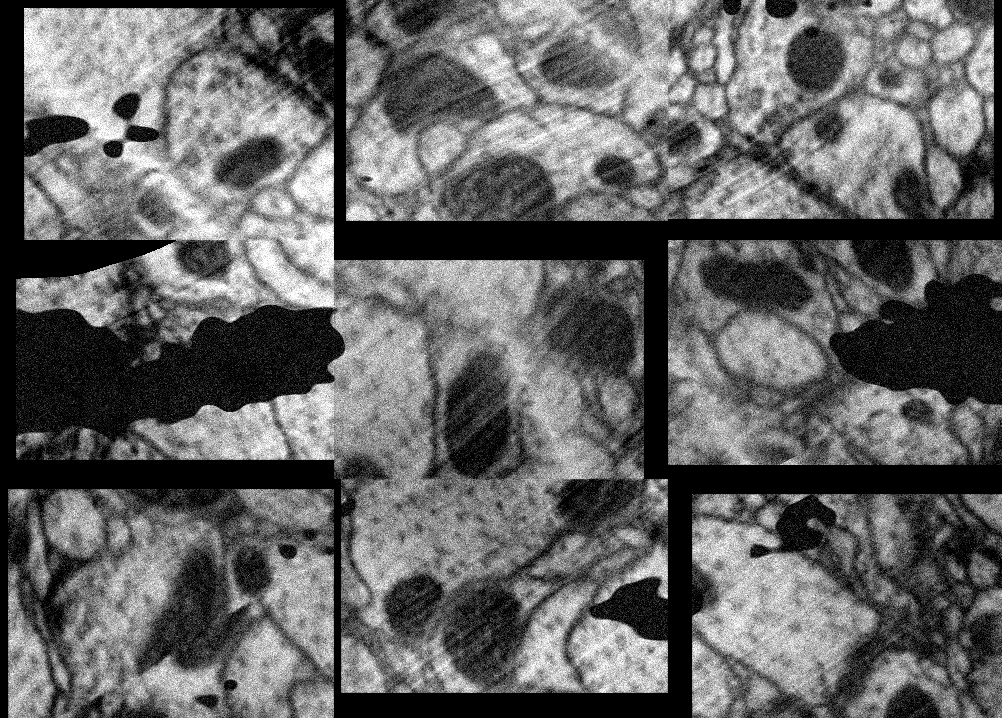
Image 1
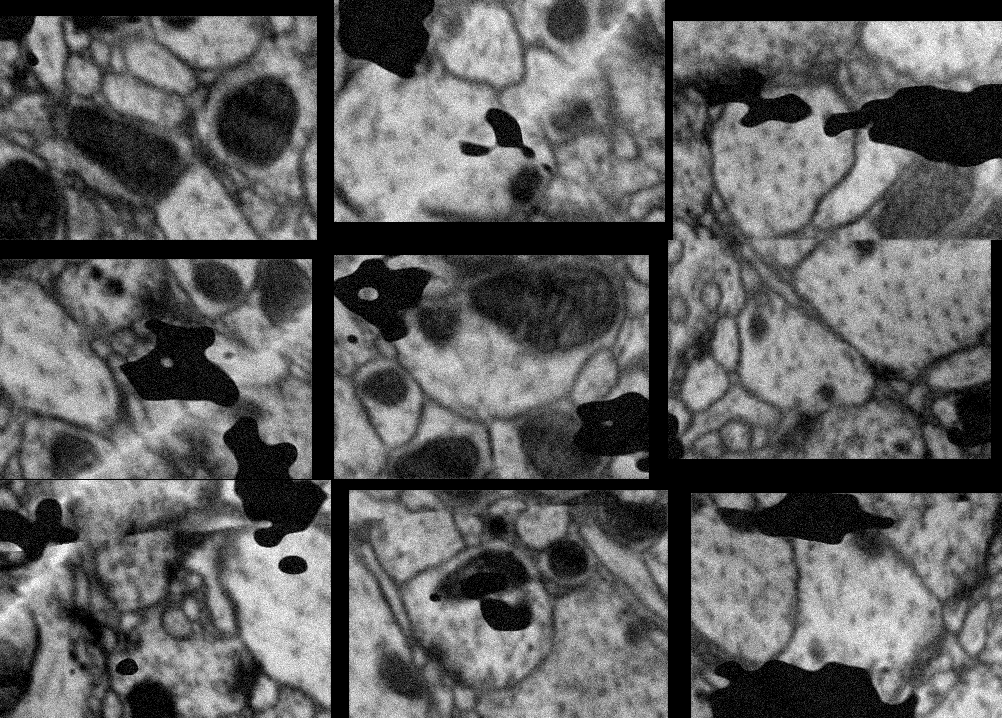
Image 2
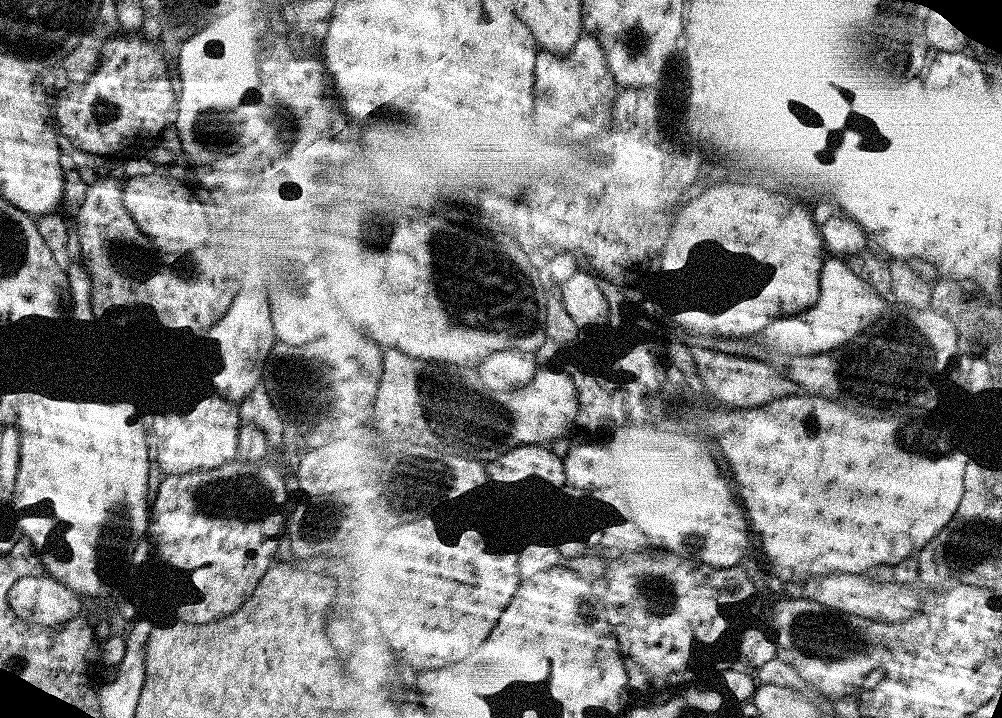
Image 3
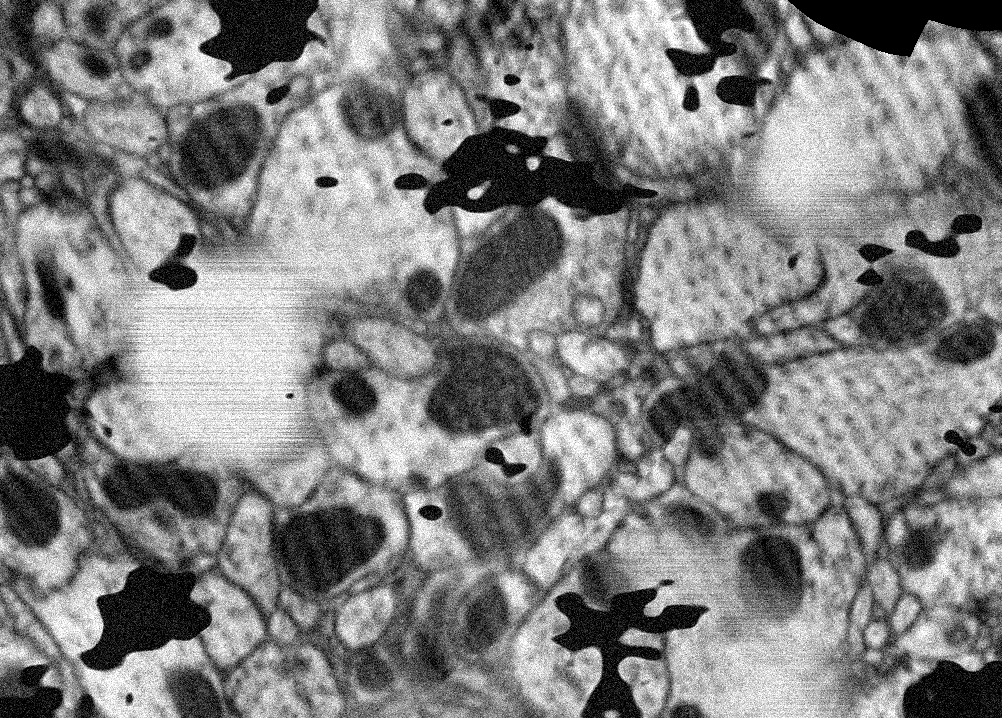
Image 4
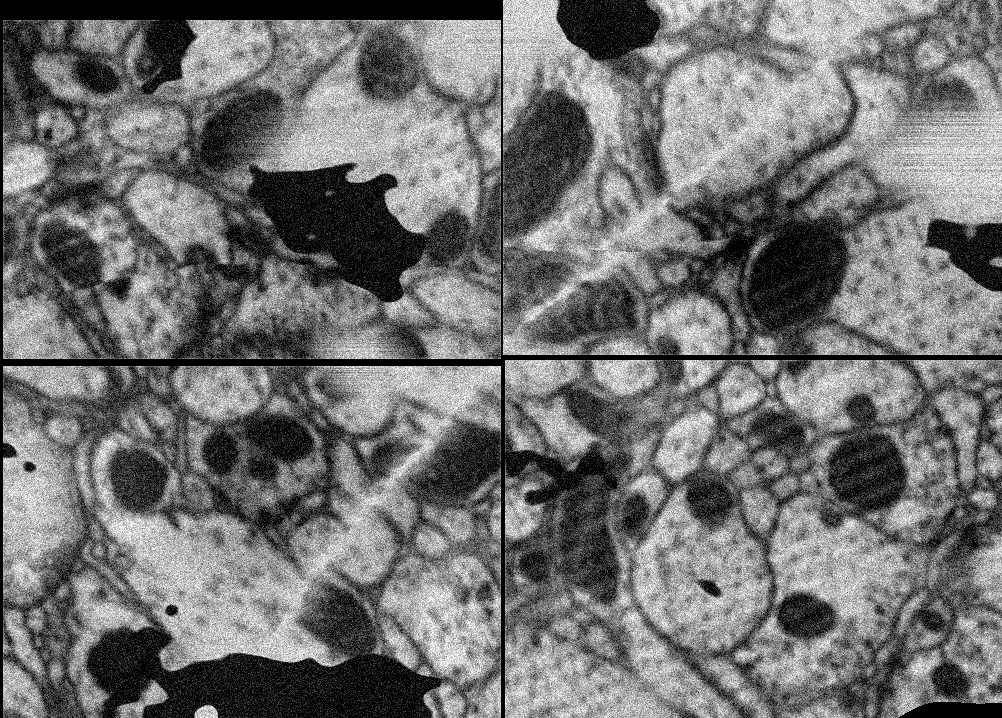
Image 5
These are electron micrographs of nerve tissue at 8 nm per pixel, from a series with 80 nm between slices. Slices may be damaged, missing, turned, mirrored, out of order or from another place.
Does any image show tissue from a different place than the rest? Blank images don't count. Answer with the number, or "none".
none

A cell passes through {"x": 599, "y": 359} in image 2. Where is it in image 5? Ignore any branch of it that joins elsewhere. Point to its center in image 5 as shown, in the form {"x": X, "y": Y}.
{"x": 627, "y": 370}

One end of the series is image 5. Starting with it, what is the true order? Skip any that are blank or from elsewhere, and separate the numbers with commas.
5, 4, 1, 3, 2

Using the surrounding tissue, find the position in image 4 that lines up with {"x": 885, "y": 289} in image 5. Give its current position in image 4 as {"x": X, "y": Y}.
{"x": 805, "y": 410}

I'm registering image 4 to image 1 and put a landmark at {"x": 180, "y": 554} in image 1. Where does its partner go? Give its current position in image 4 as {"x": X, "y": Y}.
{"x": 492, "y": 314}

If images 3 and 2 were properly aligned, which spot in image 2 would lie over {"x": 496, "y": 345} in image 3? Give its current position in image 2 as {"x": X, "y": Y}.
{"x": 575, "y": 361}

